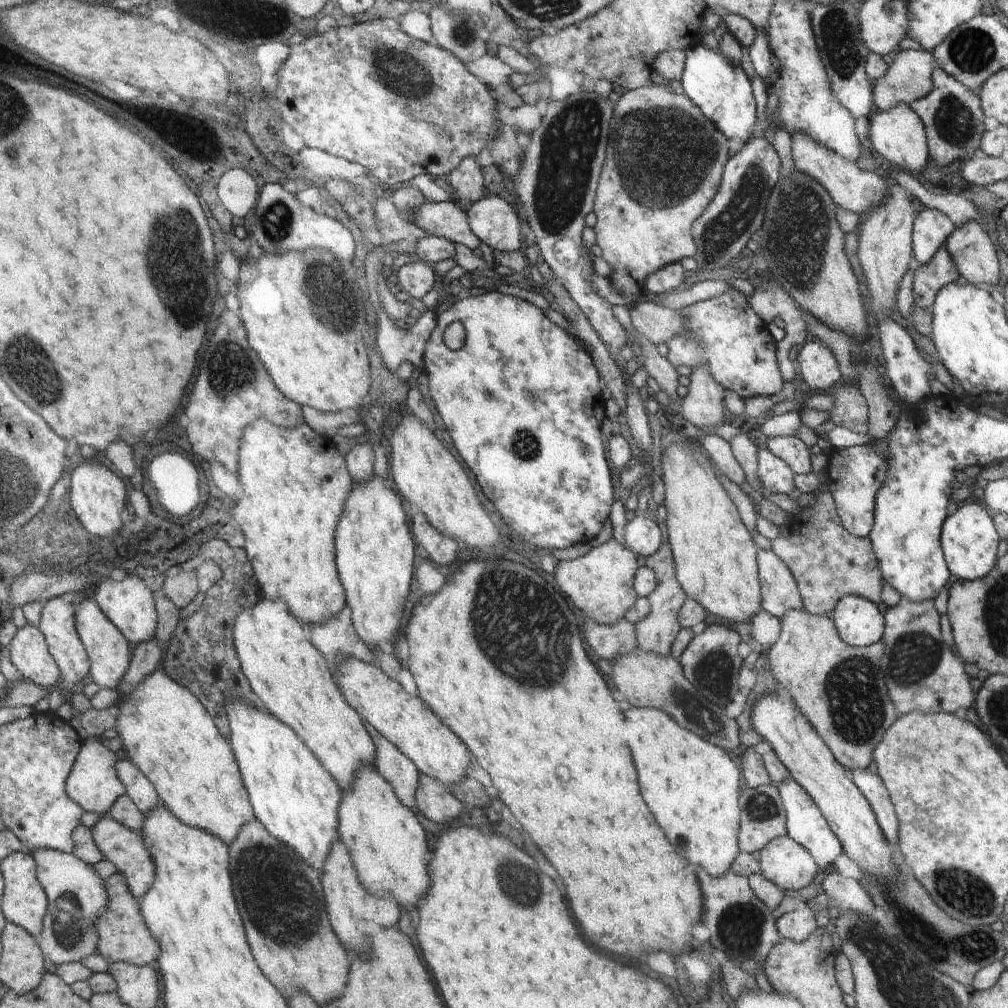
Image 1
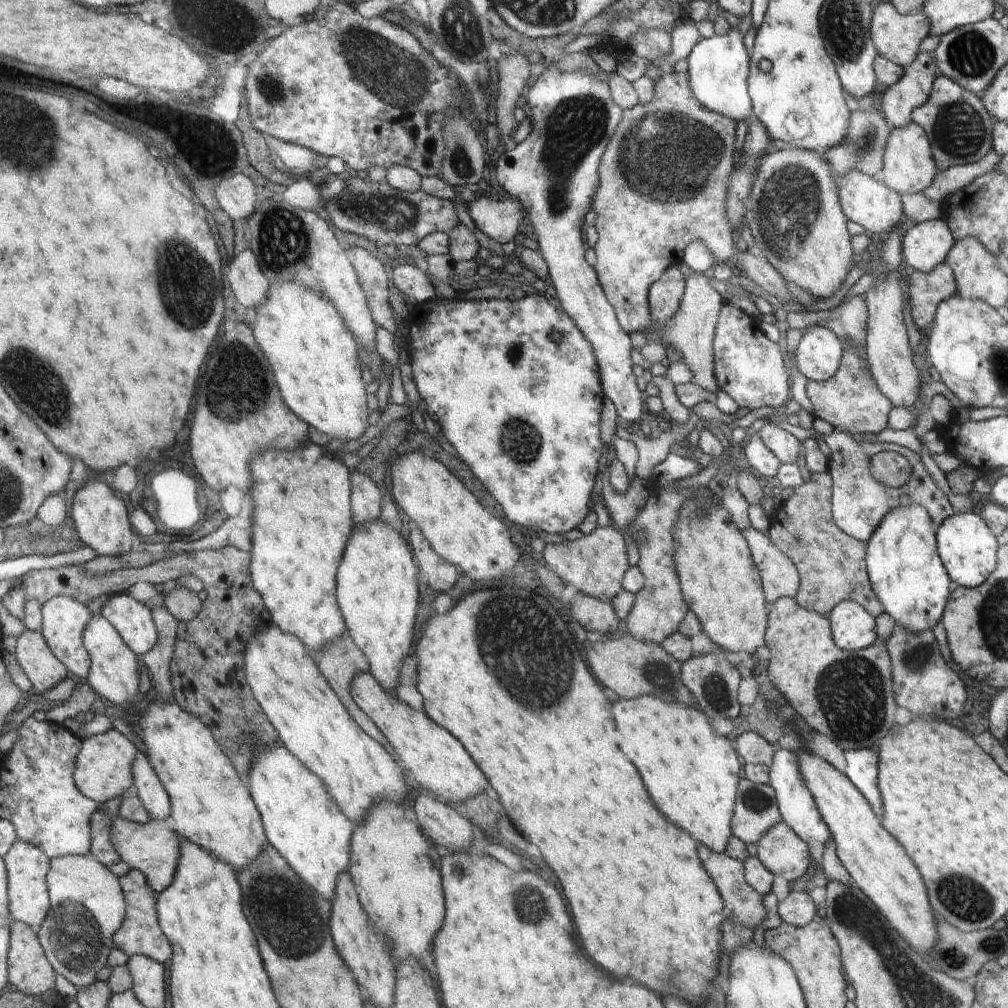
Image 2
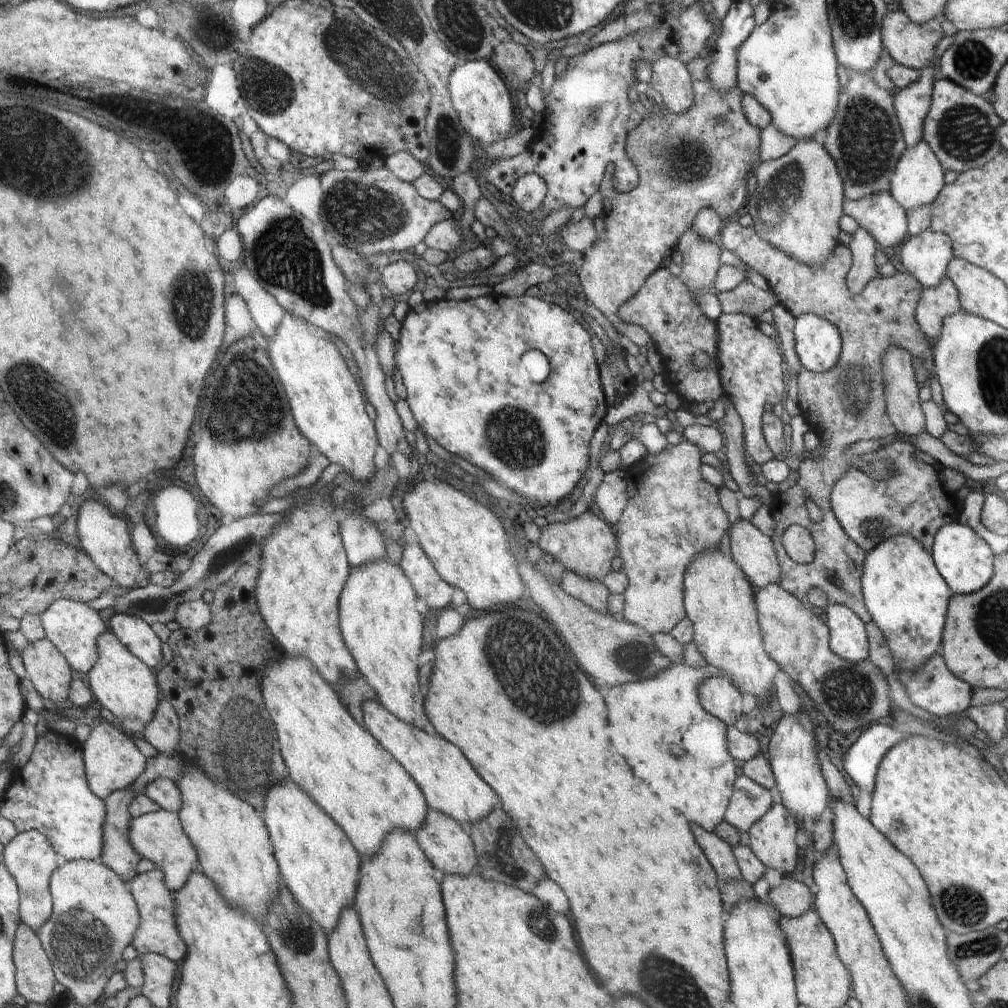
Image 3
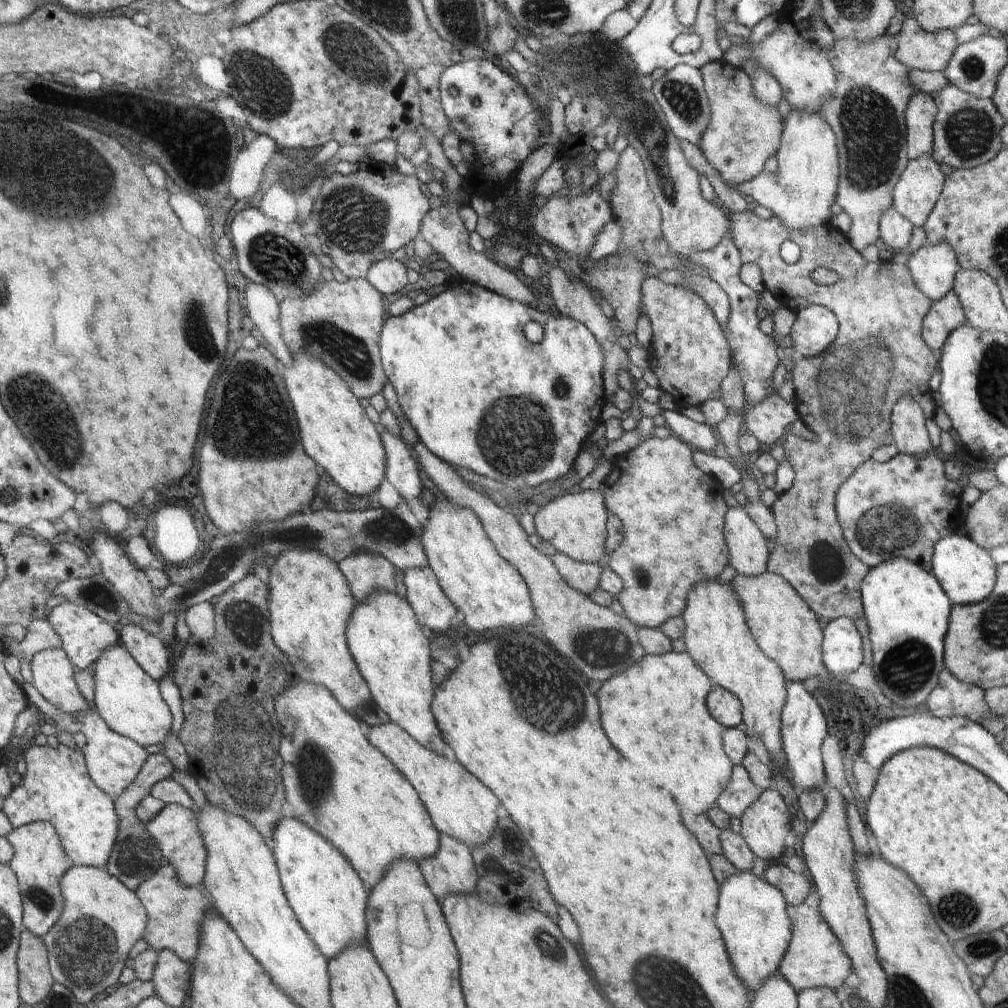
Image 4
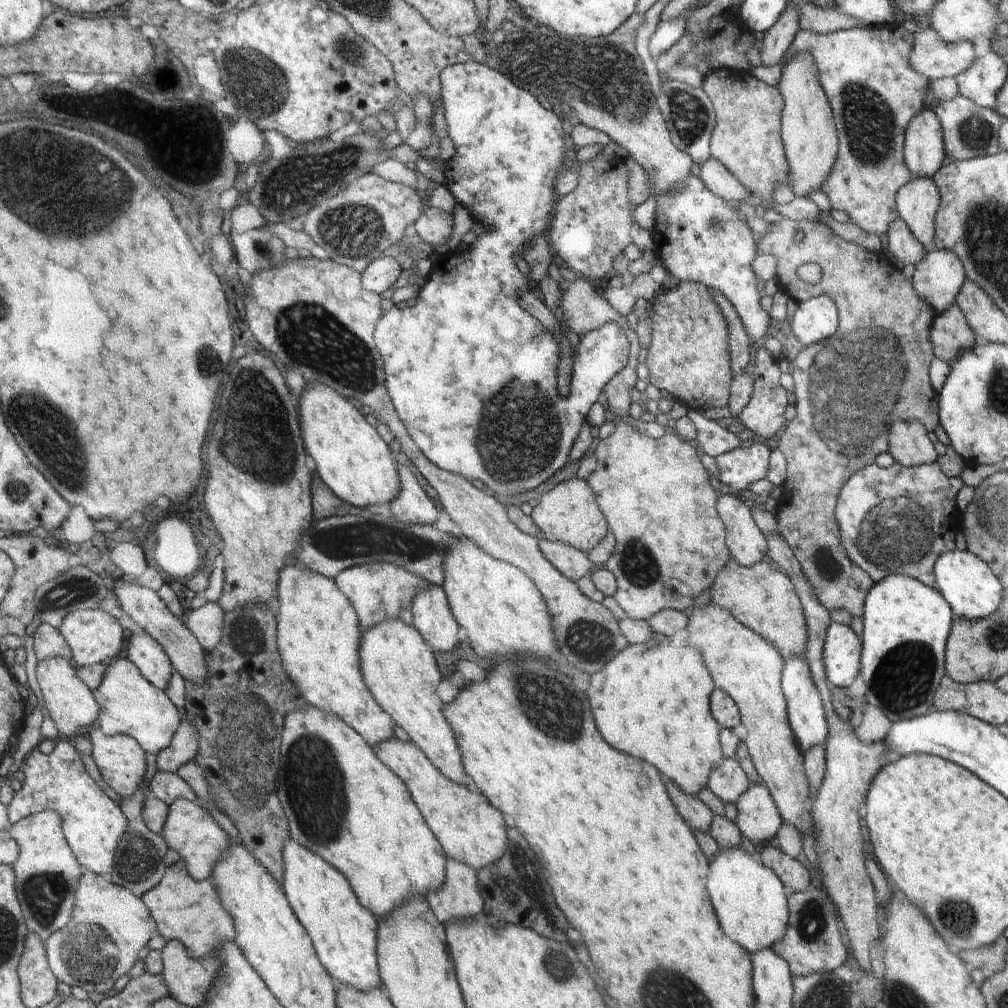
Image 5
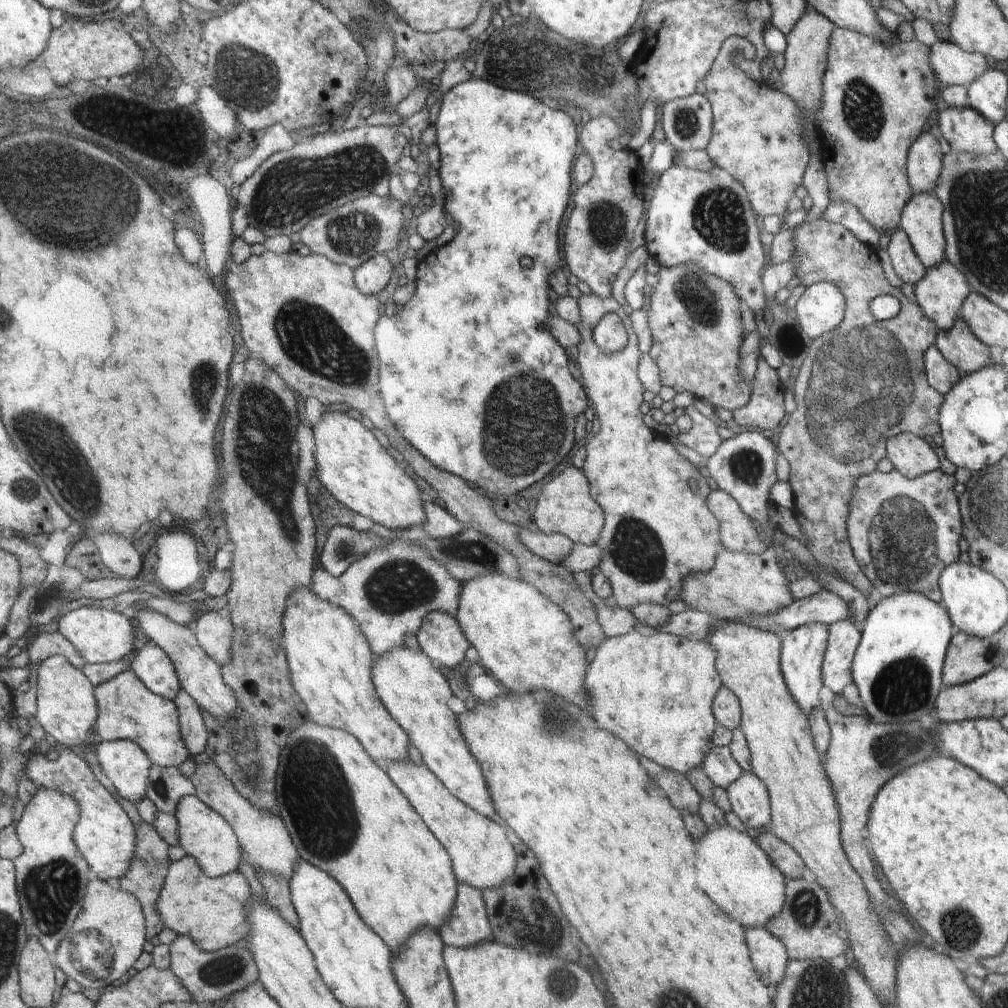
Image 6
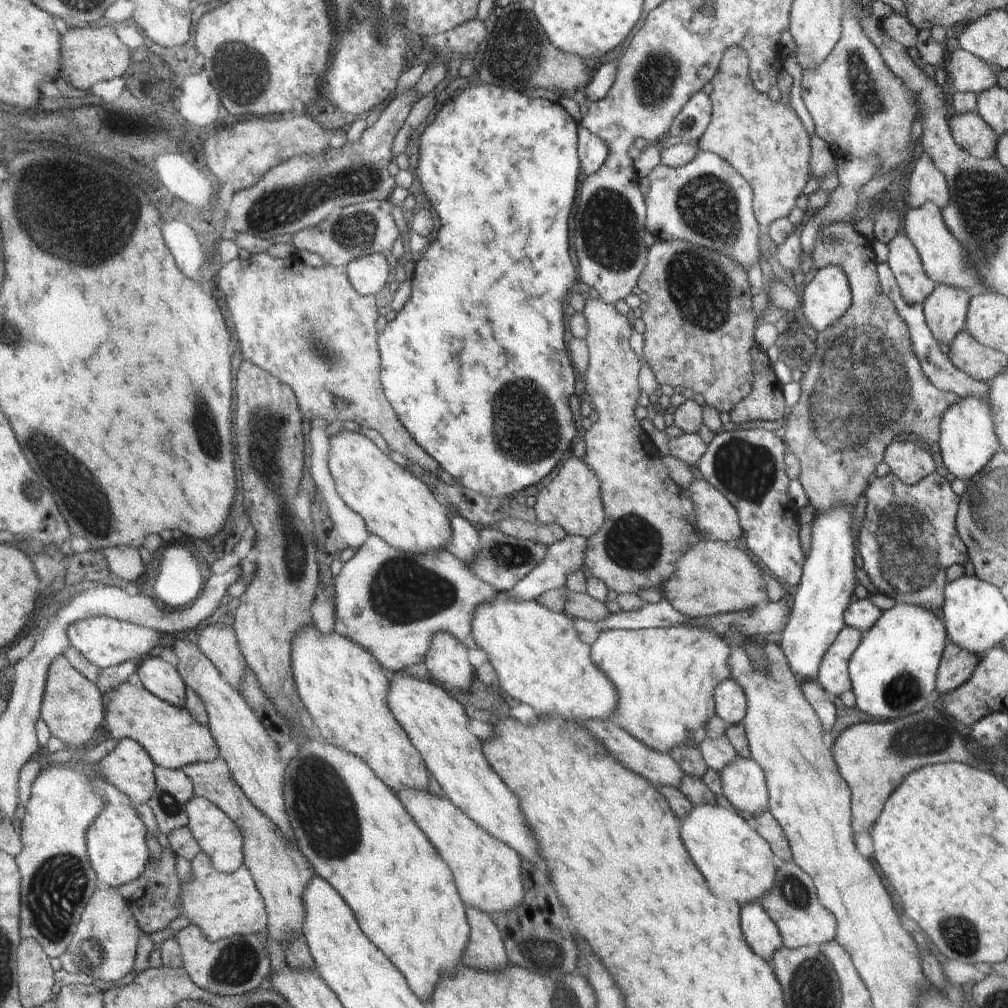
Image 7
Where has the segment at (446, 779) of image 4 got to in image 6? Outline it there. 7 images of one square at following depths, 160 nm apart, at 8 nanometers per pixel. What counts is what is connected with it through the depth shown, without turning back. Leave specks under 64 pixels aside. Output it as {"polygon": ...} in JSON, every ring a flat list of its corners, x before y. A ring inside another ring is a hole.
{"polygon":[[408,758,390,762,388,766,390,768,384,767,384,770,390,774,393,783,405,793,437,839,445,845,460,884,472,885,484,892,511,877,517,867,517,854,506,838,506,828,455,797,424,763,414,763]]}

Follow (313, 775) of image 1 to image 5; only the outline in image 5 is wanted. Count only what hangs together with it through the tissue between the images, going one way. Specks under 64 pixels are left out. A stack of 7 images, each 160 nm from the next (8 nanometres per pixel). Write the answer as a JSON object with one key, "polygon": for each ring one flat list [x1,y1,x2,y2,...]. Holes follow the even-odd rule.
{"polygon":[[294,840,286,842,284,856,285,875,282,883,286,900,289,900,297,919,309,934,326,972,336,980,336,984,352,986,360,992,383,988,376,958,378,920,366,908,362,908,348,884,349,880,321,856,316,856]]}

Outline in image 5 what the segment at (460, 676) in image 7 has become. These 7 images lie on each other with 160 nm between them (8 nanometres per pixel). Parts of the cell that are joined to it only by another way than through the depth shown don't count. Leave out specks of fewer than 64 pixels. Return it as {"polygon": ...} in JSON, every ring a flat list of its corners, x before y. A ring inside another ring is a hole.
{"polygon":[[428,583,426,588,418,590,411,605,414,628,422,640,426,640,434,652,452,653,450,650,458,644,458,624,444,589]]}

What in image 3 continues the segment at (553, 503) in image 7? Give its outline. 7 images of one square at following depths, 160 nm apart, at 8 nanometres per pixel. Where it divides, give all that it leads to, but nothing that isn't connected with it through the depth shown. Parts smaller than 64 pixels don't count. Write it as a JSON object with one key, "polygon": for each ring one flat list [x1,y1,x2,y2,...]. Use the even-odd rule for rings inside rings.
{"polygon":[[591,510,577,518,570,518,566,523,551,523,541,528,541,537,537,542,539,547,550,554,554,560,558,560,565,566,566,571,591,581,604,580,605,576,612,572,610,564,612,559,618,556,618,544,608,523,599,514]]}

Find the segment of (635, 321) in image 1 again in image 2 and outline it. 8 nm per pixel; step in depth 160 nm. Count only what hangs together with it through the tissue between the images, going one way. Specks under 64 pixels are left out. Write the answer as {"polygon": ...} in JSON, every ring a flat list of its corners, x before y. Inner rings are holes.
{"polygon":[[692,270,690,275,685,276,685,295,681,300,681,307,678,308,674,320,666,322,662,328,652,323,652,326,646,332,633,334,634,349,638,350,647,342,653,341,659,342,667,348,670,346,676,348,681,353,683,362,690,367,692,374,694,374,691,382,694,382,700,388,704,388,704,390,708,390,708,392,716,392,719,389,718,384,716,384,716,378,714,378,714,362,712,362,713,339,723,304,720,294,710,283,710,273],[691,412,686,424,676,424,668,432,662,432,658,438,647,439,634,433,629,437,638,450,638,461,636,462,635,475,644,481,652,478,654,468,661,464,670,453,670,448,677,442,683,441,695,429,702,420]]}

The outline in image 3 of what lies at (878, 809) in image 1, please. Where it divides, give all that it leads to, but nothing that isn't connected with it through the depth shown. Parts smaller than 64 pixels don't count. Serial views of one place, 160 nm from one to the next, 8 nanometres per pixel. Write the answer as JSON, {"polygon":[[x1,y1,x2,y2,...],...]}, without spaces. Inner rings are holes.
{"polygon":[[882,723,868,727,852,743,848,753,844,755,844,770,850,774,854,782,858,782,866,792,873,792,875,774,880,761,894,743,909,737,912,734,902,733,895,726,886,726]]}

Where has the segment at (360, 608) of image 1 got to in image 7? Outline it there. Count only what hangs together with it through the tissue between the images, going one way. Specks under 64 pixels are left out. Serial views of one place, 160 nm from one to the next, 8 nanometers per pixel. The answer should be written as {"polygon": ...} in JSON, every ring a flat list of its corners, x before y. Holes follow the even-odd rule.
{"polygon":[[405,671,392,672,388,690,389,708,424,757,428,771,438,781,442,792,454,800,453,804,462,808,466,816,472,816,472,820,491,835,511,847,514,844,514,848,518,848,524,858,532,860,538,856,538,846,524,824,516,796,506,788,506,784,486,760,484,742,468,731,464,708,442,687]]}

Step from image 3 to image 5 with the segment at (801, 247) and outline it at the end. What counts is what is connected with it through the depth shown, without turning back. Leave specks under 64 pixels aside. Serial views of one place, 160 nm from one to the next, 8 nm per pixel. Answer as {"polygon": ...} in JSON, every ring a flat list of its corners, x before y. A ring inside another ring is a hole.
{"polygon":[[796,54,782,70,782,76,775,87,781,92,785,102,784,114,781,116,781,134,790,168,787,186,794,197,805,197,810,192,821,189,837,160,836,118,829,98,822,89,818,66,812,54],[713,157,700,164,700,179,710,192,724,200,746,200,752,192,744,190,744,186,730,174,730,172]]}

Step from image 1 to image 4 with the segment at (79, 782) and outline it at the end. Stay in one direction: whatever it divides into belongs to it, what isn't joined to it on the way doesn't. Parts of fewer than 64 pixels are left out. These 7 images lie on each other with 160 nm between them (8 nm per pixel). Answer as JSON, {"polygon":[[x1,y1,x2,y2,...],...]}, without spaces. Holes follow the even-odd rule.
{"polygon":[[96,712,90,714,64,714,58,716,58,732,66,731,72,734,82,733,86,737,86,746,83,748,86,764,89,765,89,776,96,782,98,788,109,794,114,800,126,792,130,784,137,779,149,754,144,746,138,744,128,736,113,732,106,725,105,720]]}

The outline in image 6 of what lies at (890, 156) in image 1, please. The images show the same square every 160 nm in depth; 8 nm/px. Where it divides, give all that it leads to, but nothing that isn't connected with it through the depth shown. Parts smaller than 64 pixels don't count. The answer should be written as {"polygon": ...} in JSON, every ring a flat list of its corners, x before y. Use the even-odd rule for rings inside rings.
{"polygon":[[933,192,909,198,901,225,927,269,945,259,944,205]]}

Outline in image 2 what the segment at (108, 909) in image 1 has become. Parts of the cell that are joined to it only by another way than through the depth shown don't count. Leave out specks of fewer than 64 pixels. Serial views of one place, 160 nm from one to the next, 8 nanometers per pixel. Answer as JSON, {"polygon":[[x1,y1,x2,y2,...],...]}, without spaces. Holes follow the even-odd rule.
{"polygon":[[131,869,119,880,125,892,126,918,125,923,121,926,122,928,118,930,118,936,114,936,114,947,122,950,129,957,143,955,161,964,170,963,172,948,168,944,169,938,162,932,161,924,158,921,158,894,154,894,154,890,150,890,150,884,148,884,146,876,140,870],[126,927,128,927,128,930,126,930]]}

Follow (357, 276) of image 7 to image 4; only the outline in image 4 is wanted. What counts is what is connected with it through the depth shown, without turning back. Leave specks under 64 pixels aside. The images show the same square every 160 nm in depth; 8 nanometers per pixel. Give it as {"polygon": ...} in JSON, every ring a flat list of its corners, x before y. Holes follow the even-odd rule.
{"polygon":[[386,257,374,264,365,279,382,295,400,292,407,284,407,270,398,260]]}

